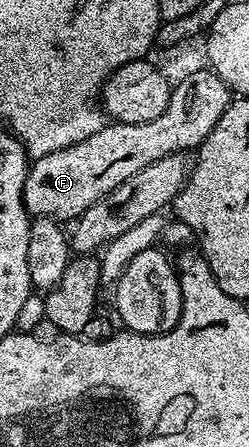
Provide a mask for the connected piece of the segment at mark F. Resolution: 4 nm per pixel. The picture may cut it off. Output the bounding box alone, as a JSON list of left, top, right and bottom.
[24,71,232,219]

